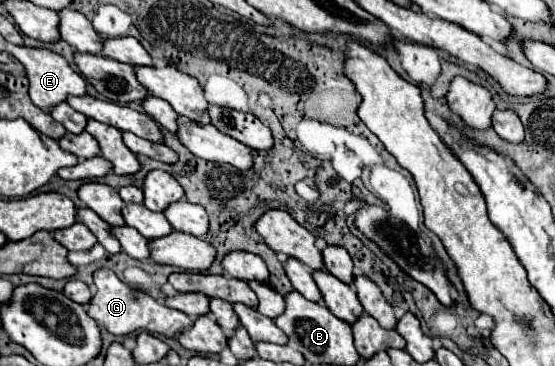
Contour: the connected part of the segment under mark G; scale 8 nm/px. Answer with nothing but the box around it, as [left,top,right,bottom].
[87,269,193,337]

